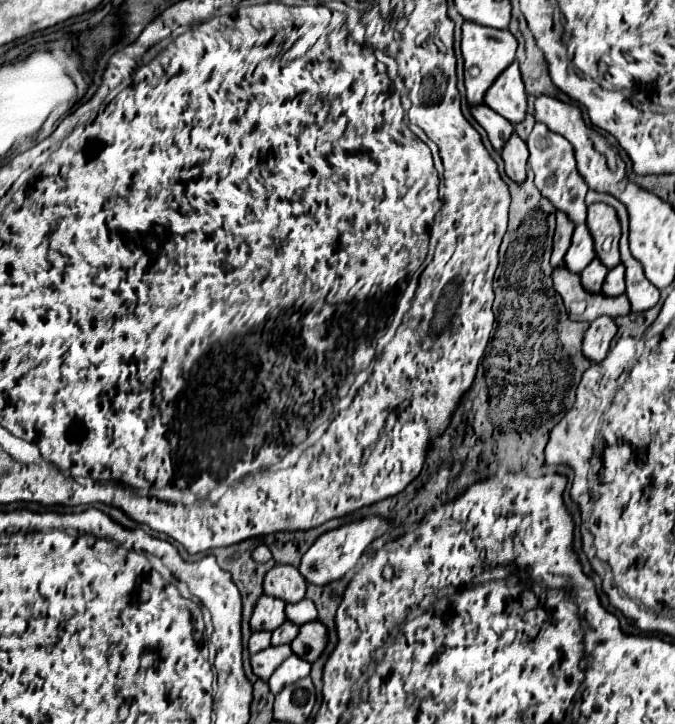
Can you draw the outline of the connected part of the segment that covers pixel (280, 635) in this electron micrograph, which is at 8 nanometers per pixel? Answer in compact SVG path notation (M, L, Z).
M287 620L285 624L281 624L281 626L273 632L271 644L273 644L273 646L279 646L279 644L289 644L291 640L295 640L295 636L297 636L297 634L299 634L299 626Z

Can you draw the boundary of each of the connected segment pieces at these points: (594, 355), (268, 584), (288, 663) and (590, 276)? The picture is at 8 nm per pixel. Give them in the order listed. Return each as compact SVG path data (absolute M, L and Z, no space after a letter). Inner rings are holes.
M599 316L599 320L593 320L589 330L585 332L585 340L583 340L583 354L591 360L591 362L601 362L605 358L605 354L609 352L611 340L617 334L617 326L613 318L607 316Z
M275 566L265 576L265 594L285 602L299 602L305 598L305 578L295 566Z
M293 654L293 656L289 656L289 658L273 672L273 676L271 676L271 680L269 680L267 684L269 684L269 688L271 688L273 694L279 694L285 686L297 682L299 678L307 678L309 672L311 672L311 664L309 664L309 662L303 662L303 658L299 658L299 656Z
M597 258L581 272L581 284L585 290L591 292L601 292L603 280L607 276L607 266L603 266L603 262L599 262Z

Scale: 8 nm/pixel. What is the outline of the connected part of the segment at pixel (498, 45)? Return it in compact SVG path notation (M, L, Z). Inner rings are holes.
M463 22L463 32L461 32L461 50L465 58L465 88L467 88L467 102L481 104L487 88L495 82L495 78L515 60L515 50L517 50L517 40L509 30L491 30L487 26L475 26L475 22ZM477 66L479 76L473 78L469 76L469 68Z

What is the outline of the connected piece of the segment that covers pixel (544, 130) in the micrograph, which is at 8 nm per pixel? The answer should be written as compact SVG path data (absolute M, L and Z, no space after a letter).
M535 124L533 132L527 138L529 146L529 160L527 164L531 166L535 174L535 186L543 196L547 196L557 210L565 212L569 220L579 226L585 222L587 216L587 204L585 204L585 194L589 192L589 186L581 178L575 166L575 156L573 156L573 146L559 134L551 132L545 124Z

